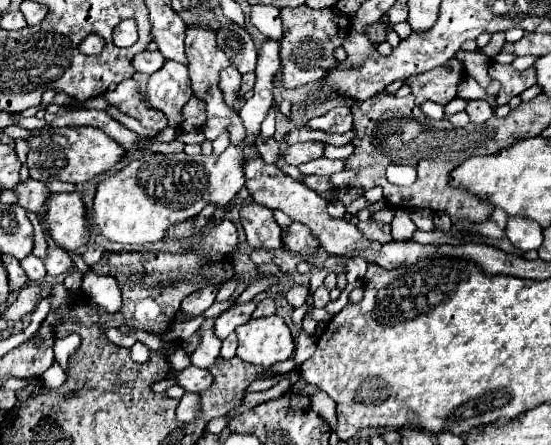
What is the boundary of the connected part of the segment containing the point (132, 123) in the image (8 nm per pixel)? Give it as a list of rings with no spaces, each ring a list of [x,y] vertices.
[[[110,105],[108,108],[108,114],[111,115],[115,120],[126,126],[128,129],[136,132],[140,136],[143,137],[152,137],[159,133],[159,131],[156,130],[149,130],[143,126],[141,126],[140,122],[137,119],[134,119],[132,117],[128,117],[127,115],[124,115],[123,113],[120,113],[116,107]]]

